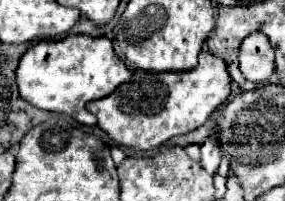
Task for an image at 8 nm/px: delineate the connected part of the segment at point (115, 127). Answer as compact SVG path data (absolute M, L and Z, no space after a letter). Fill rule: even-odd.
M202 52L198 66L188 74L180 72L142 72L136 70L132 78L120 84L102 100L88 102L88 110L98 118L98 126L122 148L154 150L168 138L186 134L206 122L206 118L228 98L230 76L226 64Z

